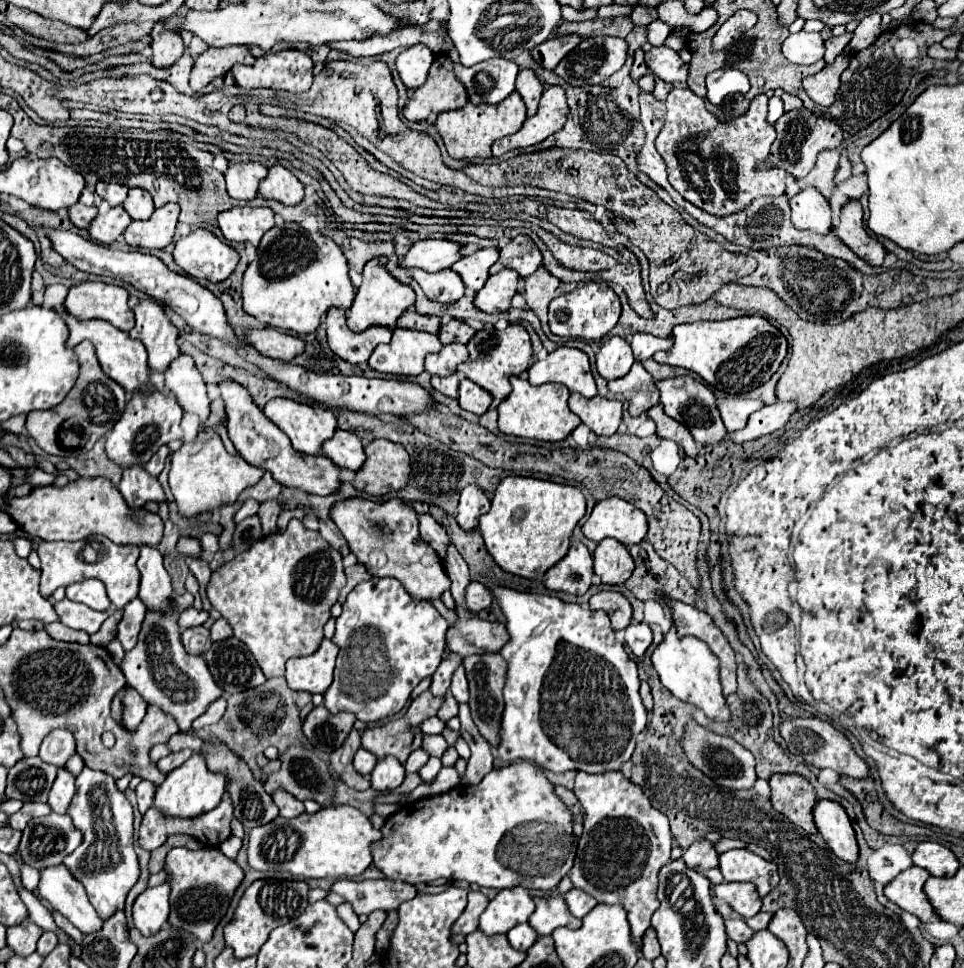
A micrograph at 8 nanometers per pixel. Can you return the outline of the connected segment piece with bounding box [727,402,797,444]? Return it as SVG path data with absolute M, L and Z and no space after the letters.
M775 402L771 406L763 406L761 410L757 410L755 414L749 416L745 428L731 432L727 436L727 440L733 444L743 444L749 440L757 440L765 434L771 434L771 432L783 428L795 410L797 410L797 406L793 402Z

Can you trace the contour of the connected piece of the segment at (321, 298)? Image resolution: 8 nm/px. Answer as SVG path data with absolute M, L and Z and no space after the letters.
M291 224L289 228L271 228L257 248L255 262L249 264L243 276L243 310L267 326L281 328L299 336L313 334L321 324L321 316L327 314L329 308L347 310L353 304L353 298L355 288L347 276L347 260L341 248L319 232L301 232L297 224Z

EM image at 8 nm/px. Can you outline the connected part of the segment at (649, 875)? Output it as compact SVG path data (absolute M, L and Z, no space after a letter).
M577 772L573 792L585 808L585 830L569 878L575 888L583 888L599 904L621 904L627 910L633 940L641 944L645 930L651 926L651 916L659 908L659 870L669 862L671 852L669 820L621 772Z

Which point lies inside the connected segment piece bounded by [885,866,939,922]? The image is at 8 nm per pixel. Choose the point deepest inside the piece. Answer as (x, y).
(906, 890)

